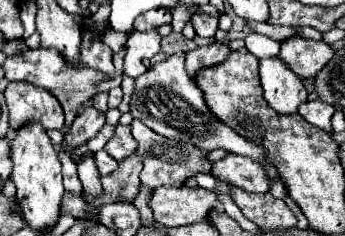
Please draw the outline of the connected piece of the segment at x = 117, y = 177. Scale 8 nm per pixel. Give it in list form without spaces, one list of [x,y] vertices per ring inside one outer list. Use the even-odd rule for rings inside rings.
[[[131,154],[129,158],[119,162],[117,174],[111,174],[109,178],[101,178],[105,186],[105,194],[101,198],[87,196],[87,202],[93,206],[101,206],[107,202],[119,202],[119,200],[133,200],[139,192],[139,174],[143,168],[143,158],[139,154]]]

